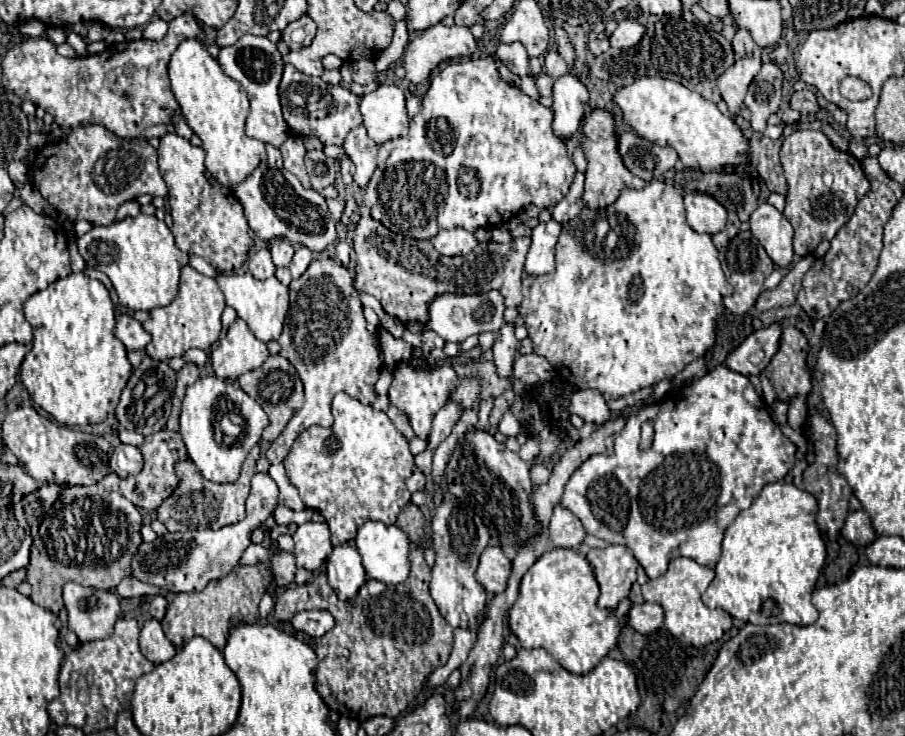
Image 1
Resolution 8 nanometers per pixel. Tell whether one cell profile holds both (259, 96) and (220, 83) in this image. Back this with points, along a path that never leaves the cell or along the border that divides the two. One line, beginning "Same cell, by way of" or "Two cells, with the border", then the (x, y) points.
Two cells, with the border (217, 59), (224, 74), (236, 80), (247, 92), (250, 111), (245, 125), (246, 134), (266, 144)

